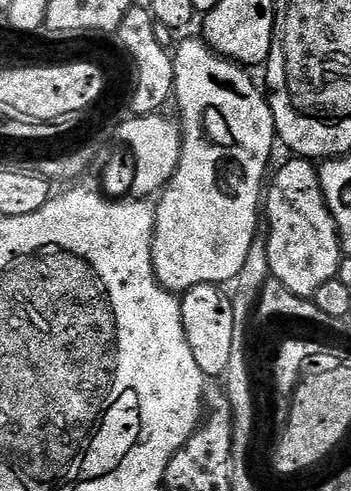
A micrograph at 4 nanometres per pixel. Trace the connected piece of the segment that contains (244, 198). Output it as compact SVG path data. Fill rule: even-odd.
M200 39L184 41L180 46L178 45L174 49L174 75L176 76L174 101L175 104L180 104L180 117L178 116L179 124L182 126L180 166L174 171L174 175L164 186L158 200L155 202L156 231L152 240L152 266L163 289L168 289L171 293L177 295L183 295L186 290L199 285L223 286L224 281L228 281L228 283L235 282L236 276L242 271L242 263L246 263L246 255L250 255L250 243L256 234L256 227L262 221L262 194L265 192L266 178L270 173L268 164L272 161L272 148L277 148L278 138L272 106L268 103L265 90L261 86L261 90L256 86L255 79L248 74L251 72L245 66L238 65L235 61L229 61L228 58L220 56L219 53L209 49Z

